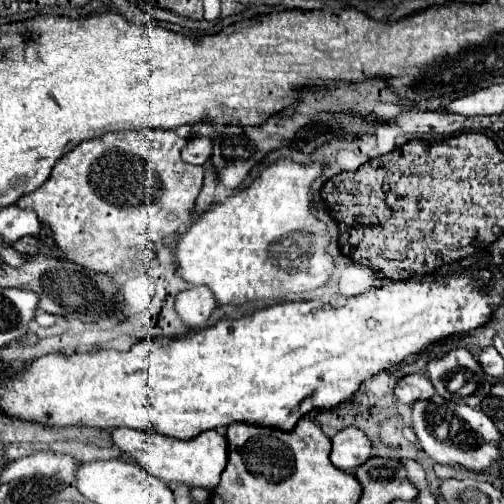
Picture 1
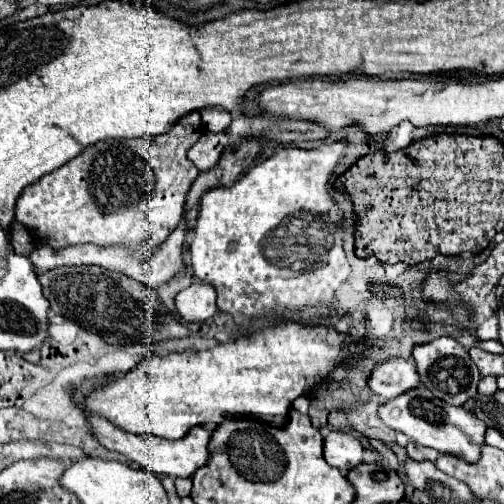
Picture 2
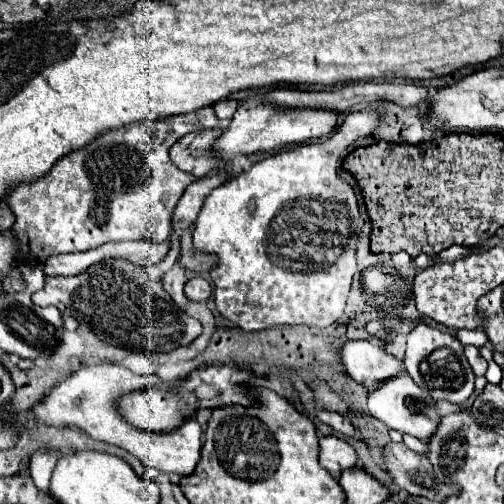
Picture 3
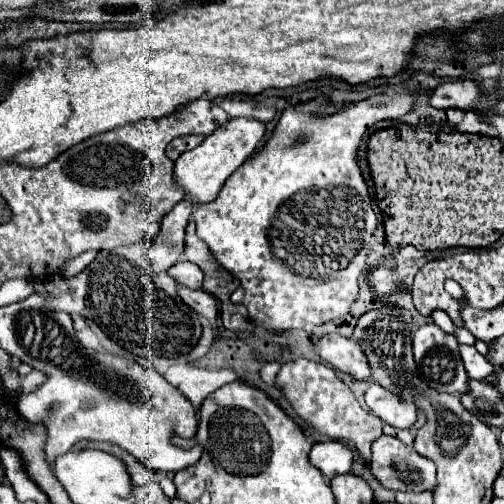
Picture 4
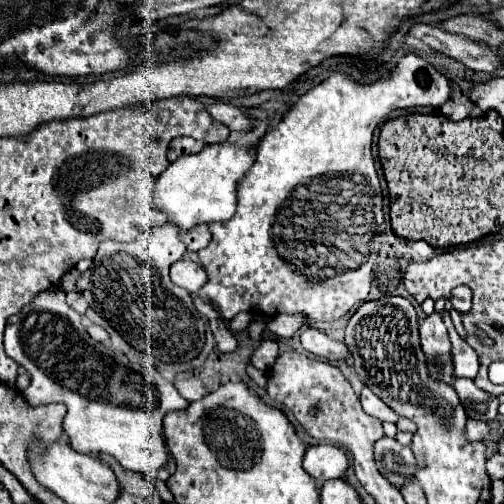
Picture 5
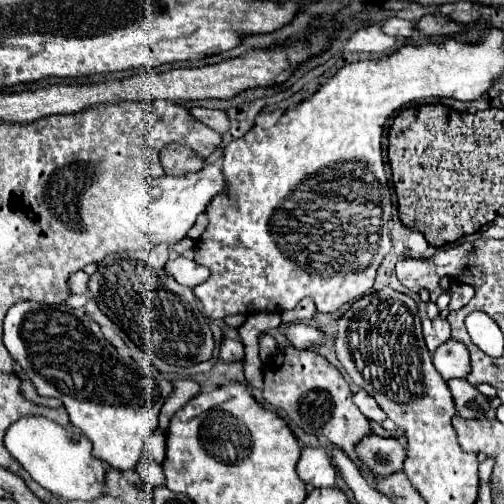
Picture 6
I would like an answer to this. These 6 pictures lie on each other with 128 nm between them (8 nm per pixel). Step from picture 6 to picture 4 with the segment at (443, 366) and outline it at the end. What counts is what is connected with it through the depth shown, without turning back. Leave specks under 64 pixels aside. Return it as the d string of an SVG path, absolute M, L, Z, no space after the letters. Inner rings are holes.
M460 344L460 356L462 356L462 362L464 362L466 374L468 374L470 378L484 380L484 378L492 372L492 366L486 362L486 358L484 358L474 346Z

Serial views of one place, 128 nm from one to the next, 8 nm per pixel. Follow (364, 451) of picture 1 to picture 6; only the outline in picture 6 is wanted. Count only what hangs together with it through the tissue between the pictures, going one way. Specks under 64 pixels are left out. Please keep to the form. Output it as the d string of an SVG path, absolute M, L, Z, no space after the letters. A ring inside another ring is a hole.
M304 448L298 462L298 476L310 488L330 488L334 486L336 470L332 468L326 450L322 448Z

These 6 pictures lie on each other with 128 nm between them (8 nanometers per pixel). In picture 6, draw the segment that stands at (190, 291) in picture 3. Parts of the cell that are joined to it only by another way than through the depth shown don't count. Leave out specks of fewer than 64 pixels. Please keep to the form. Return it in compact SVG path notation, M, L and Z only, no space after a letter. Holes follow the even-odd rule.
M178 256L178 258L174 258L174 260L168 260L166 272L172 274L178 284L184 284L184 286L188 286L188 288L204 282L204 280L208 278L208 274L210 274L208 268L196 264L194 260L188 260L188 258L184 258L184 256Z

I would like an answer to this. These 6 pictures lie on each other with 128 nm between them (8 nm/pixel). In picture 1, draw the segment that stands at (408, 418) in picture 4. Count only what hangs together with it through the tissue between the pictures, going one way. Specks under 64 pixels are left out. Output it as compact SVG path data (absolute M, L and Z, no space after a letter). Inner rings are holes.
M438 398L430 400L416 400L412 404L412 416L410 416L410 428L414 430L420 446L424 452L440 464L460 464L468 470L482 472L492 466L492 462L502 460L498 442L500 442L500 430L496 430L496 424L492 420L468 404L456 404L456 402L444 402Z

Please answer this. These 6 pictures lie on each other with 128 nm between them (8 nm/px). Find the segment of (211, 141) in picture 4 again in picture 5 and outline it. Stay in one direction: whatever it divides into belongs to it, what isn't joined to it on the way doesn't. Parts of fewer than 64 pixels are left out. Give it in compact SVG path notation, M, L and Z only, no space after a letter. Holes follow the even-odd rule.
M228 140L216 146L206 146L198 154L182 156L172 162L156 180L152 190L152 206L156 212L166 216L168 224L178 226L180 232L188 232L202 222L224 222L236 212L238 182L248 174L252 162L252 144L236 146Z

